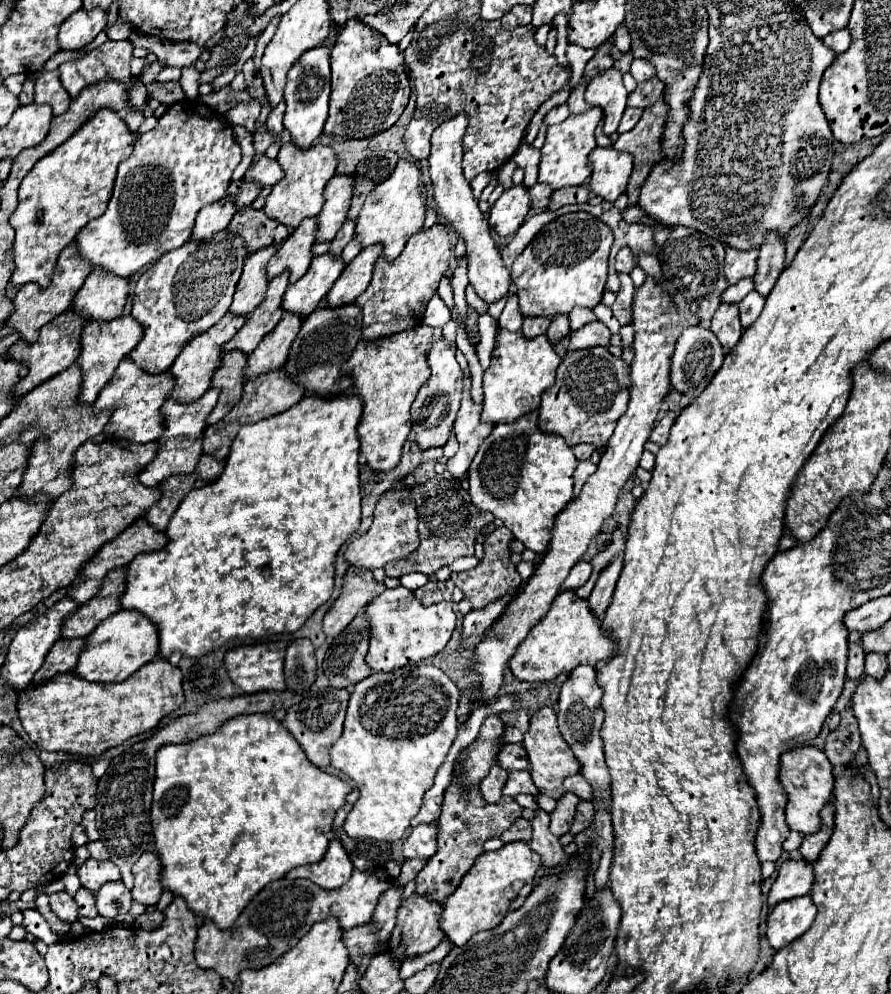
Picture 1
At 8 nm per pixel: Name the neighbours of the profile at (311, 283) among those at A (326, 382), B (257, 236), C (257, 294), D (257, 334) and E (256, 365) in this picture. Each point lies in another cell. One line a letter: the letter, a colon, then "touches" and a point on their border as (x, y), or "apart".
A: touches (311, 313)
B: apart
C: apart
D: touches (282, 298)
E: touches (293, 312)

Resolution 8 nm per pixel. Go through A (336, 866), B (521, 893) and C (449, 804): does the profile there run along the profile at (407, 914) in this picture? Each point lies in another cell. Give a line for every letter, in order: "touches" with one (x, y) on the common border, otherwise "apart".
A: apart
B: touches (439, 921)
C: touches (427, 897)

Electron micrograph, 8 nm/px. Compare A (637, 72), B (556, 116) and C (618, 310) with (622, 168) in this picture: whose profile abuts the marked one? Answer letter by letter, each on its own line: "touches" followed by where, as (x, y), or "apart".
A: apart
B: apart
C: apart

